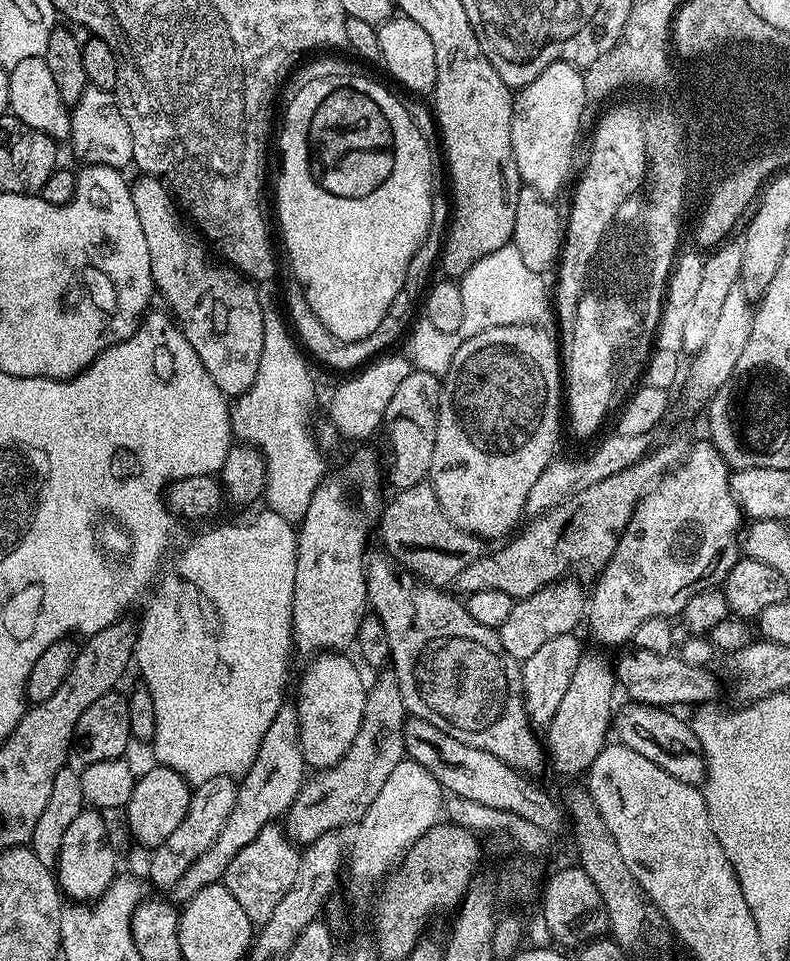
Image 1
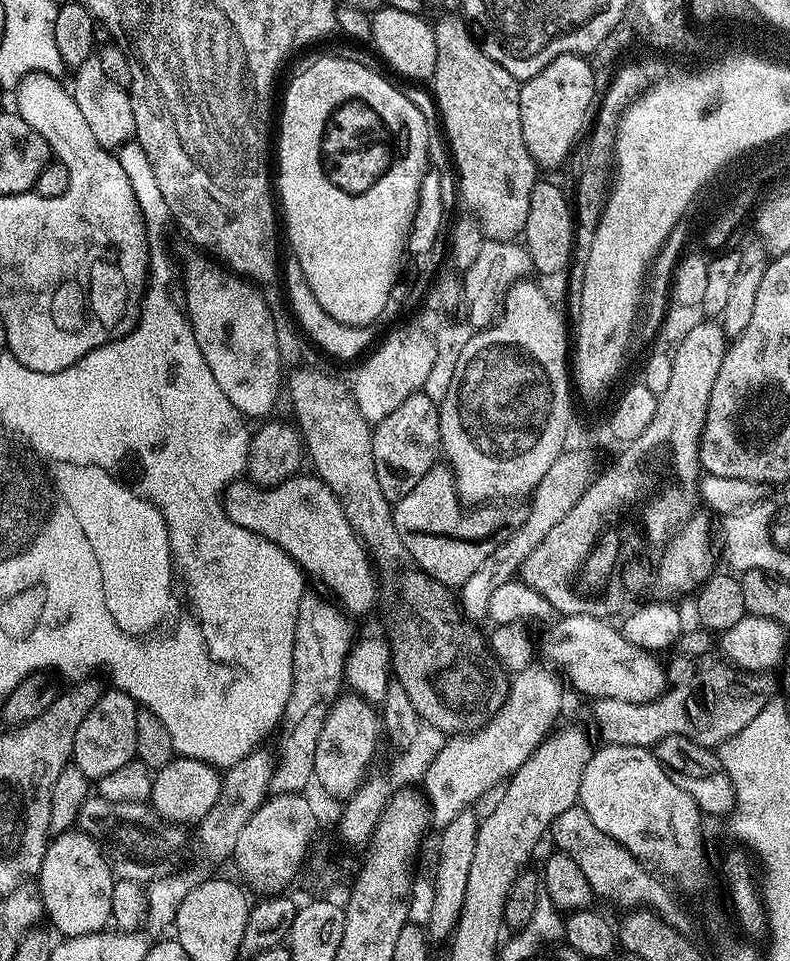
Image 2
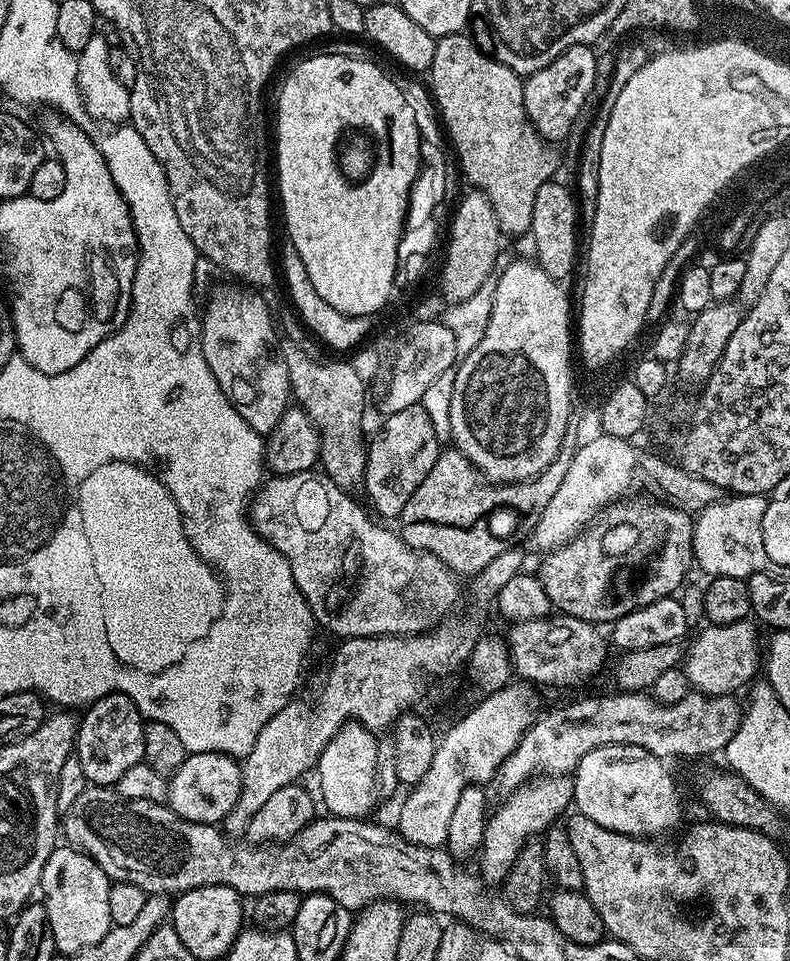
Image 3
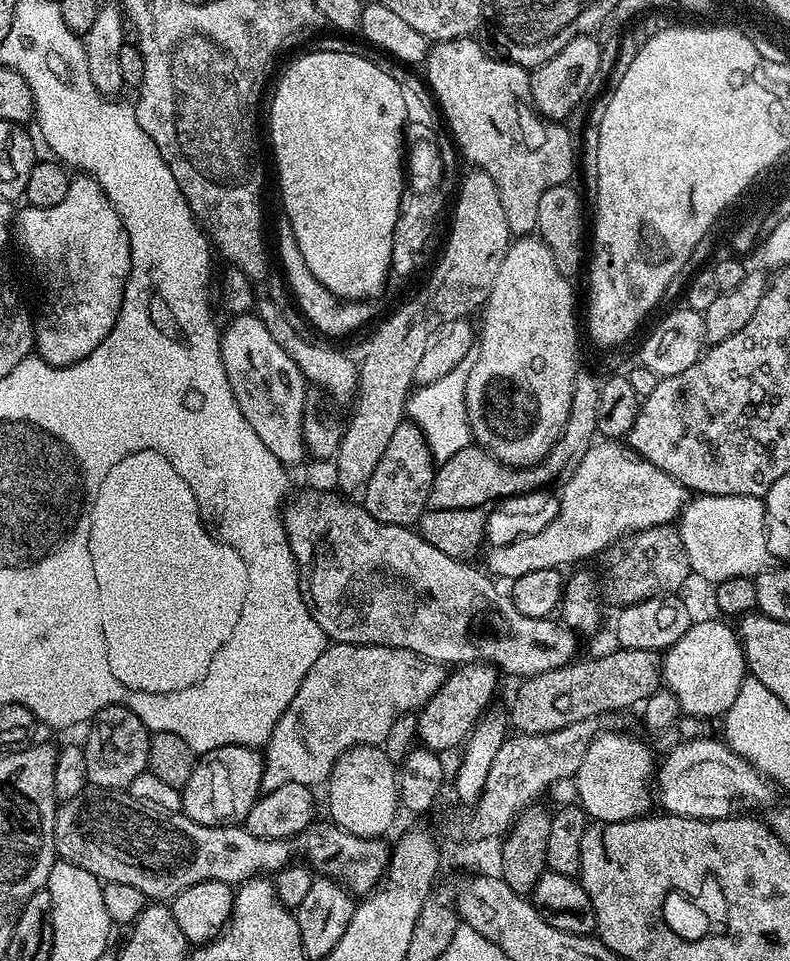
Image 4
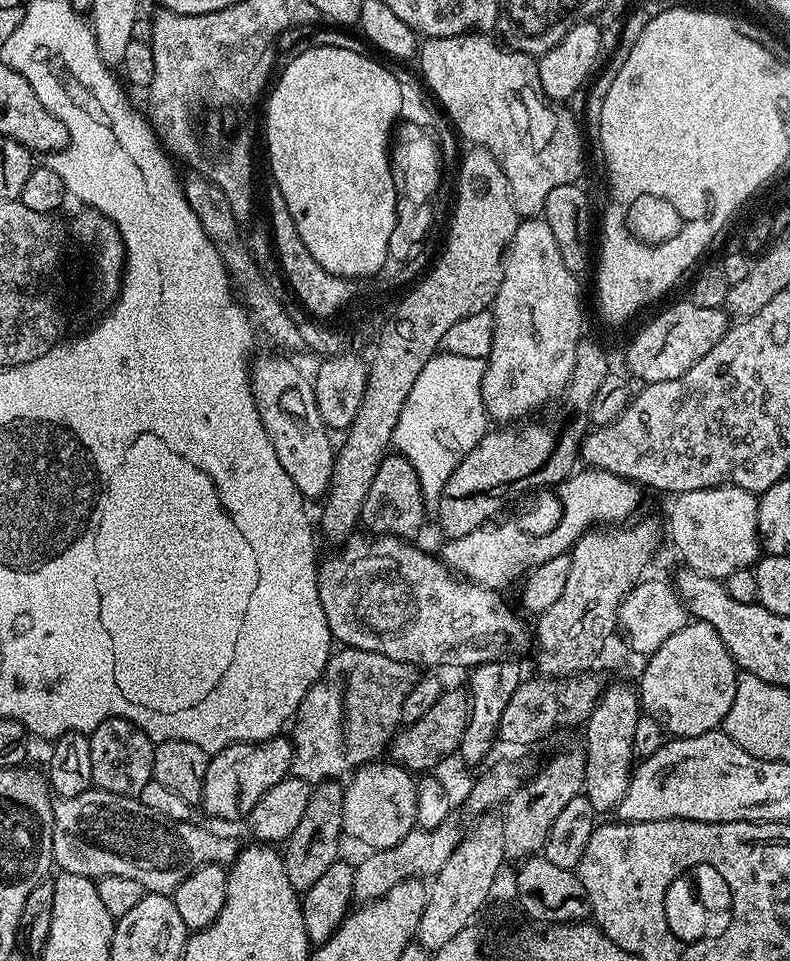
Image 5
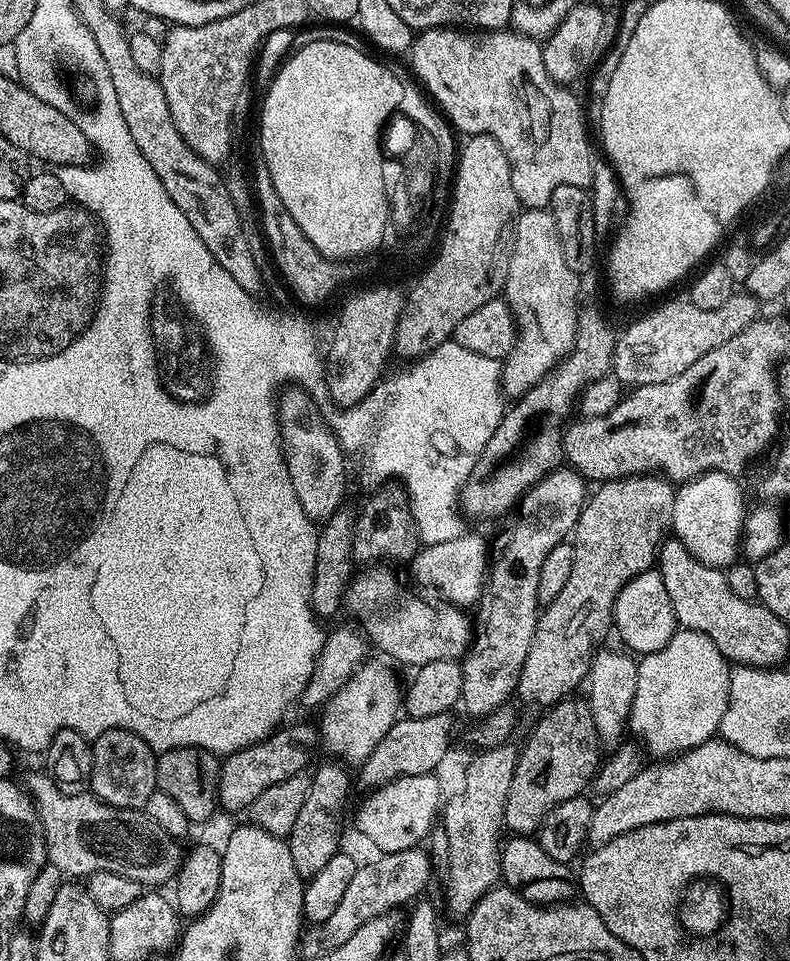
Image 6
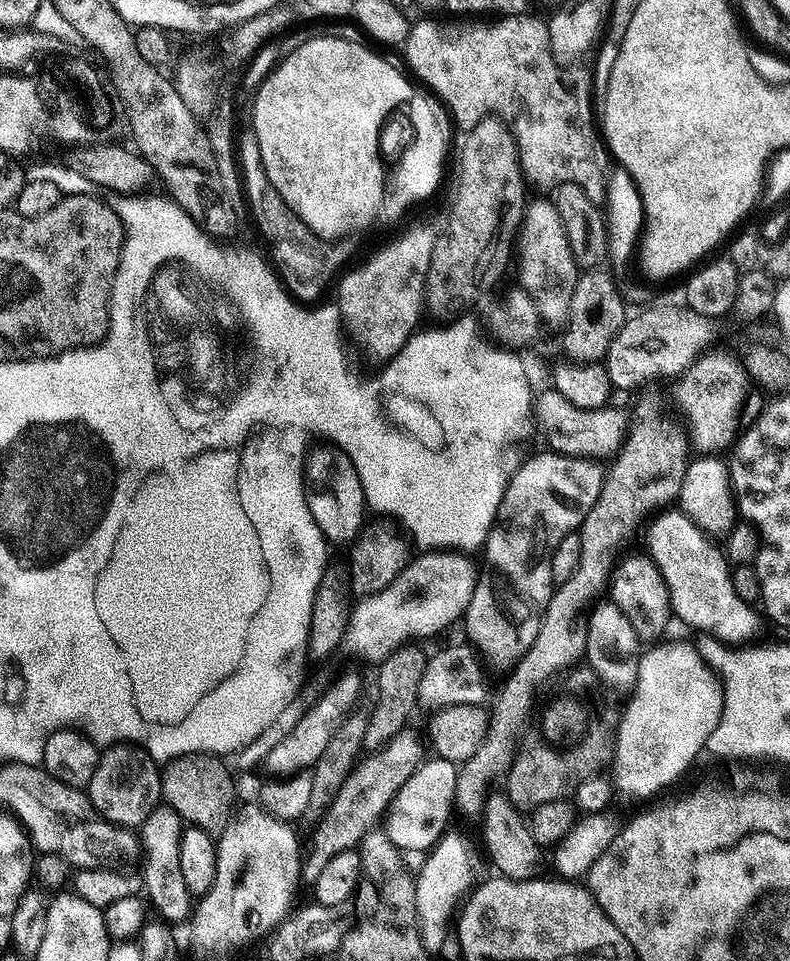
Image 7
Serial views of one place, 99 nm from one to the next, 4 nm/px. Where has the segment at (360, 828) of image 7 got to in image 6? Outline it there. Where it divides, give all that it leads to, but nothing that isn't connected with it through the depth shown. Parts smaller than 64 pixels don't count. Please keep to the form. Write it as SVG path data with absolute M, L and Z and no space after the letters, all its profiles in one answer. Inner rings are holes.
M434 715L426 719L414 719L409 716L397 719L385 738L374 748L370 758L359 767L359 784L365 790L375 790L398 777L417 776L434 771L444 760L448 752L448 734L450 728L445 715Z

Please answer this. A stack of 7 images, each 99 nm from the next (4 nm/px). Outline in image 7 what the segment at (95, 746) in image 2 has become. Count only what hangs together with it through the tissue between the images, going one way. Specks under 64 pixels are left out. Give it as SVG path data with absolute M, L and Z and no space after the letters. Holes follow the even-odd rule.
M113 744L100 752L100 761L94 770L94 778L90 778L86 795L96 809L99 819L107 820L109 824L115 824L121 830L136 830L161 803L160 779L161 769L157 761L148 757L147 752L129 744Z

